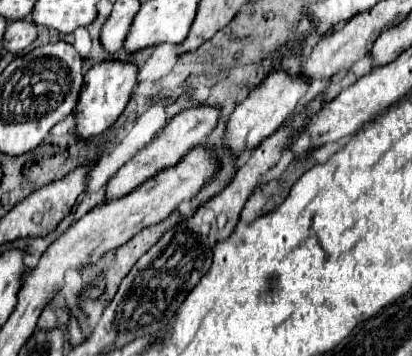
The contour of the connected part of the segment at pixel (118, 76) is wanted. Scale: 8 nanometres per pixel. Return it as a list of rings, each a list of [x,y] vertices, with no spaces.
[[[104,61],[94,65],[86,75],[82,83],[82,91],[78,97],[78,105],[74,109],[76,115],[76,127],[74,135],[80,139],[90,139],[94,135],[104,133],[108,127],[116,123],[120,113],[124,111],[126,103],[130,101],[132,89],[136,87],[136,75],[138,69],[132,63],[120,63],[120,61]]]

